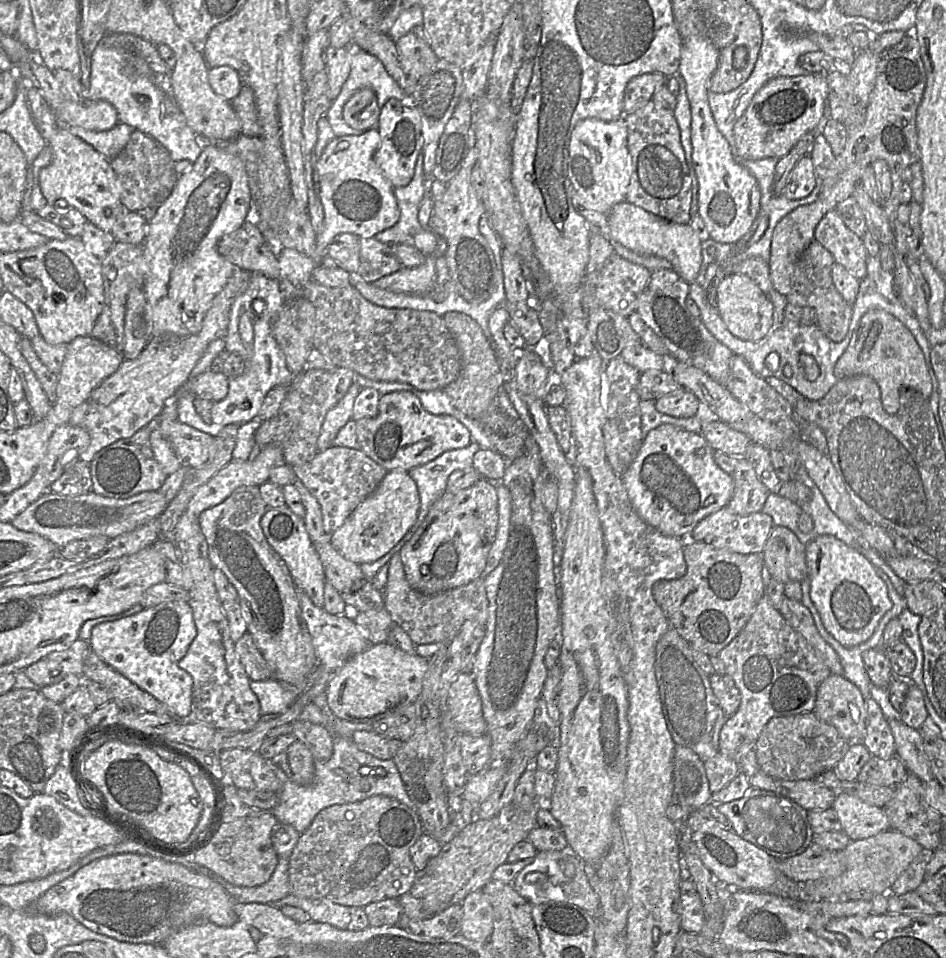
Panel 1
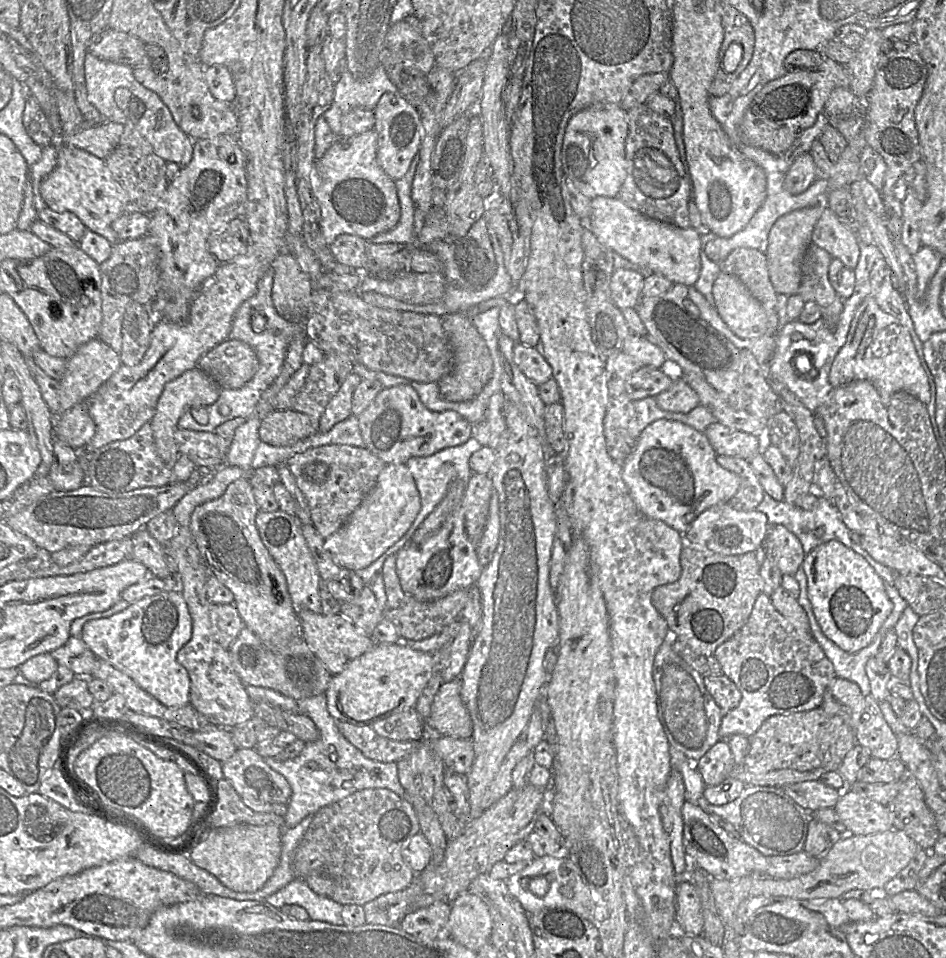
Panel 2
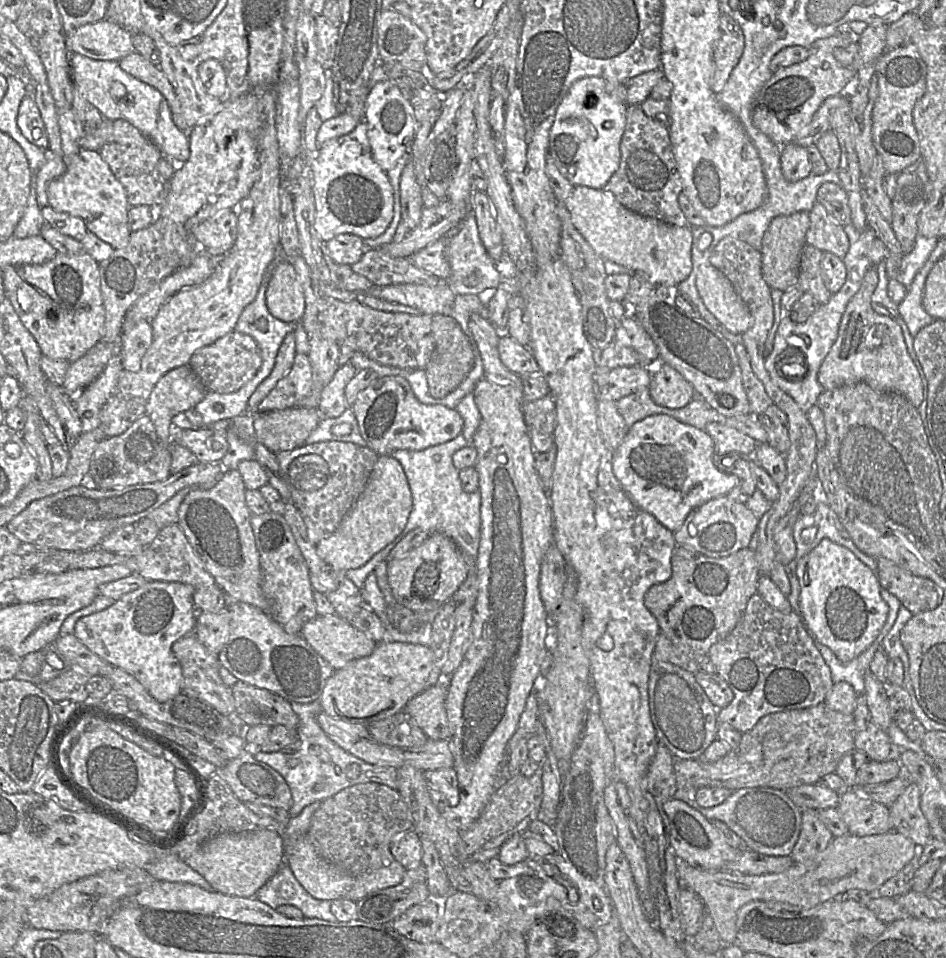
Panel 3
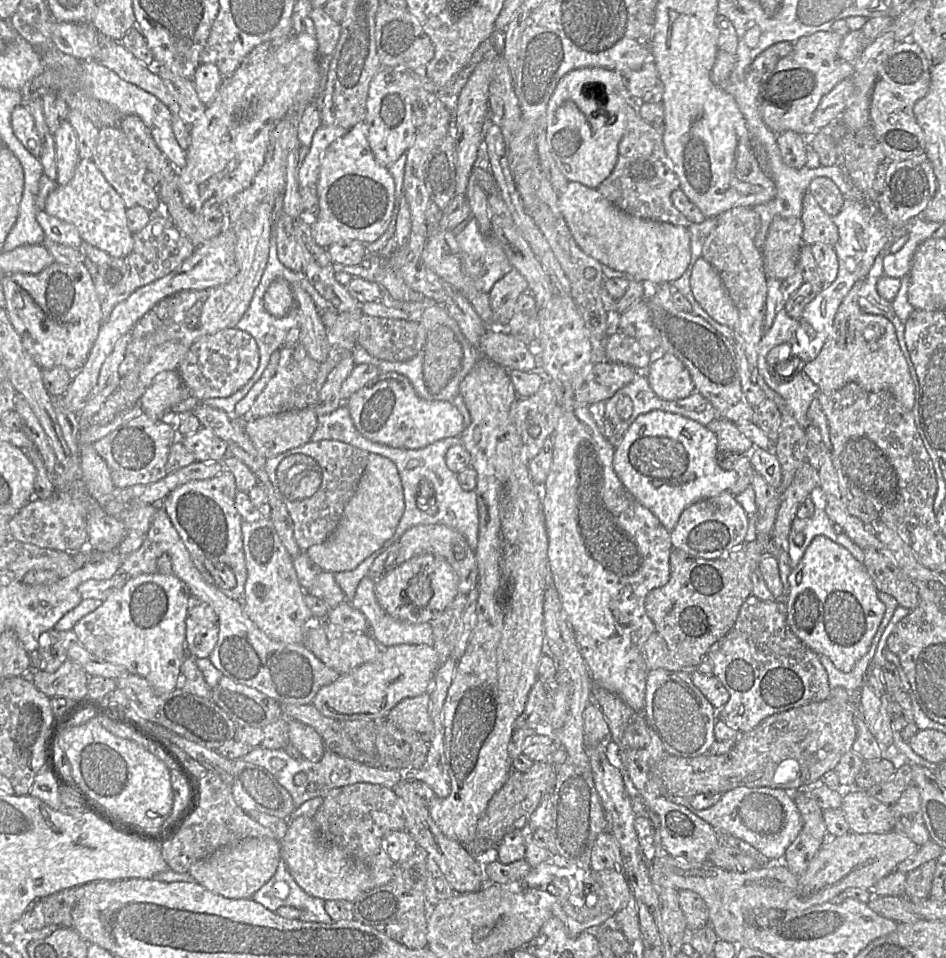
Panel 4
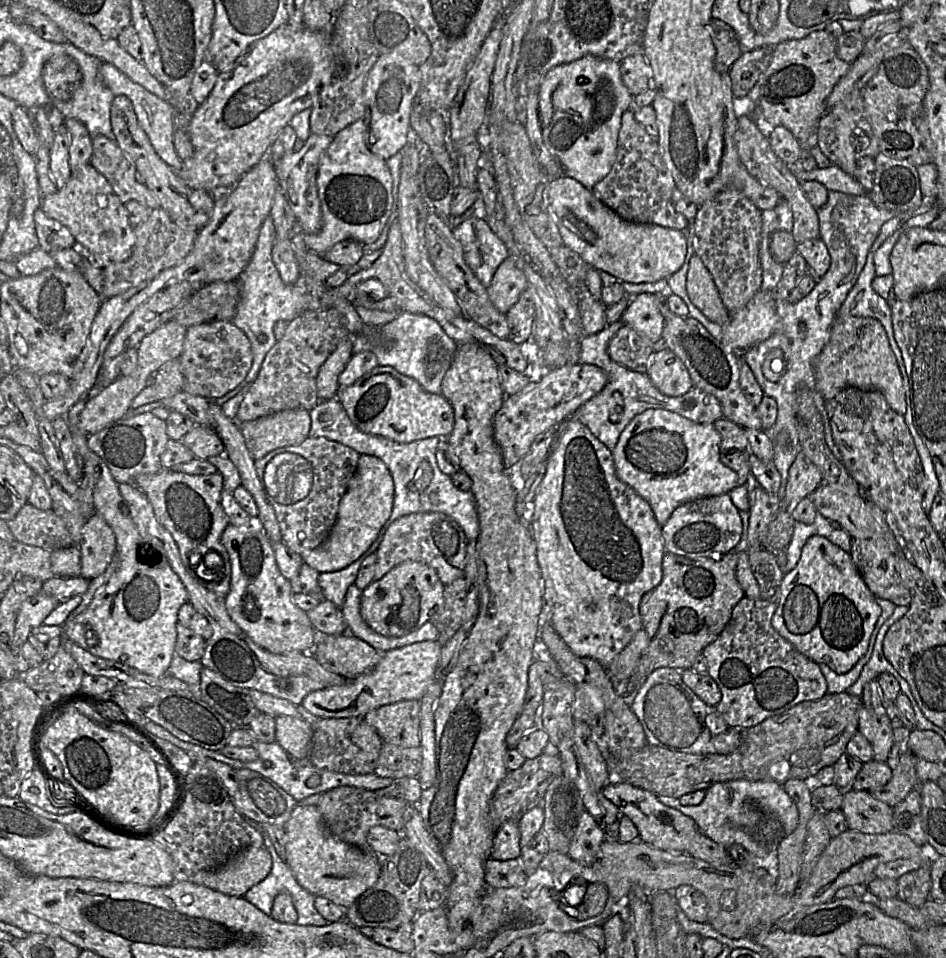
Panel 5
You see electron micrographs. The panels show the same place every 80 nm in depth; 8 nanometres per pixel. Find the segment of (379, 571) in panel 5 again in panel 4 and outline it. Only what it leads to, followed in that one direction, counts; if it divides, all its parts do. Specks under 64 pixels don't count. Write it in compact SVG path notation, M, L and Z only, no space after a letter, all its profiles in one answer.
M442 524L416 525L406 530L398 539L398 543L400 549L394 567L416 555L432 553L443 557L457 574L459 594L466 595L472 589L478 588L478 567L475 553L458 531Z

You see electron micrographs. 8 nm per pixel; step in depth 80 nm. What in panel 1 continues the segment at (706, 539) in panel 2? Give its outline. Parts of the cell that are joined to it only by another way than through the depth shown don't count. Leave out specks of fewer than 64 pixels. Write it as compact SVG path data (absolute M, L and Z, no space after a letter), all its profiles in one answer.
M724 507L702 519L687 539L695 542L704 542L716 548L727 549L739 554L762 555L774 526L772 518L766 513L757 512L747 516L740 516Z

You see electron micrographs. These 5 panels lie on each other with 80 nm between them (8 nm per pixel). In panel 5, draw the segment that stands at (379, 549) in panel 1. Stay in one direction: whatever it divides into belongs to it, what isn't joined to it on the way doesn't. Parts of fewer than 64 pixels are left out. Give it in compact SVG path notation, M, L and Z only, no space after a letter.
M362 454L347 491L339 504L336 523L327 539L305 552L304 562L319 573L342 570L356 561L376 540L389 519L394 500L394 482L386 464L378 457Z

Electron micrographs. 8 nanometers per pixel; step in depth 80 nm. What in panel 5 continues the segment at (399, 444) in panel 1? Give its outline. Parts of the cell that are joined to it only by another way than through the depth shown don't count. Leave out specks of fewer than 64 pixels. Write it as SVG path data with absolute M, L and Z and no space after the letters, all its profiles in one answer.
M378 365L352 385L338 385L336 398L344 406L350 420L361 431L399 443L410 443L434 436L447 437L455 425L453 407L444 396L426 391L416 380L401 374L391 366Z

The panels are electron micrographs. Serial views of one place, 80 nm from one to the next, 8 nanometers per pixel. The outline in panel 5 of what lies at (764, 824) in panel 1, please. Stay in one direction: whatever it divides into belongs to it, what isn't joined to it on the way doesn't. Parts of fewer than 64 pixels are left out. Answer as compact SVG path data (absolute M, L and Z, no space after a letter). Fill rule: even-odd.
M733 780L715 783L705 790L703 802L695 806L682 805L679 799L670 796L659 795L657 797L664 805L674 808L692 818L695 821L699 832L709 839L722 845L726 849L734 844L741 845L759 858L764 858L772 852L777 853L780 842L793 833L799 824L799 812L794 801L783 787L775 782ZM759 819L766 819L767 824L763 830L762 836L755 838L753 833L755 832L755 824Z

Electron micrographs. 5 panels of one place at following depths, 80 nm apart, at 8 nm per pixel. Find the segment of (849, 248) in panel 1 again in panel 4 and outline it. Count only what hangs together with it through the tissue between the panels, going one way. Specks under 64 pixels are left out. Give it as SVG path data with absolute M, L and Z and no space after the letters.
M807 192L803 198L801 220L804 225L803 243L823 243L834 247L839 241L838 227L832 217L818 204L814 196Z

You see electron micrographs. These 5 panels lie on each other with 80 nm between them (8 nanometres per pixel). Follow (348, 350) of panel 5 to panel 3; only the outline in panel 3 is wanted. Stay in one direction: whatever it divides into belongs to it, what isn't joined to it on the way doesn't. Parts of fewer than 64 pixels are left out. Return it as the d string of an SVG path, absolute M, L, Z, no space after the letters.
M347 362L335 372L330 382L322 390L320 402L316 407L319 421L336 418L346 410L345 387L356 371L354 366Z

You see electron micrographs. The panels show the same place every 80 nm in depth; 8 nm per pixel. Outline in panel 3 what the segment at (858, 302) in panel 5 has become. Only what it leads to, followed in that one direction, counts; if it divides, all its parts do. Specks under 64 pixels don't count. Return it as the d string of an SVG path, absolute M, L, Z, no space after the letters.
M884 260L881 261L877 265L876 269L879 280L878 286L875 288L874 292L871 295L871 306L875 312L890 317L901 327L908 353L920 373L925 388L926 379L922 370L922 366L913 348L913 336L910 333L905 321L899 314L898 311L899 304L894 303L888 296L887 286L889 279L886 273L886 262Z

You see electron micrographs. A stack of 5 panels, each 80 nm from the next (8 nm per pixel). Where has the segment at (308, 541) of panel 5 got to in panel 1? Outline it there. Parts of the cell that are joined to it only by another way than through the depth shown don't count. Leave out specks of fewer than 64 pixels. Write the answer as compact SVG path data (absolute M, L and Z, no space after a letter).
M331 445L325 450L318 451L310 461L304 464L291 467L296 478L318 501L324 531L330 535L377 488L387 472L383 466L375 462L361 449L336 445Z

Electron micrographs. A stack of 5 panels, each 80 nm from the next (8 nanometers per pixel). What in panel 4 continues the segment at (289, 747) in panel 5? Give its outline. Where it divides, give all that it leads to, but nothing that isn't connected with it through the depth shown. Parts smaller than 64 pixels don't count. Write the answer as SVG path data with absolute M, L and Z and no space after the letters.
M288 718L287 725L289 743L307 760L320 761L324 756L324 744L319 734L312 727L296 719Z

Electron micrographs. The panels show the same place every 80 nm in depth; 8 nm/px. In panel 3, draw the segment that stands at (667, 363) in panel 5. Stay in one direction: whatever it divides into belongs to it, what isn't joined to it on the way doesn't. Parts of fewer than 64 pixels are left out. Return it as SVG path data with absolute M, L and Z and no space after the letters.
M657 363L657 371L651 374L650 394L660 406L683 408L696 396L692 385L669 364Z

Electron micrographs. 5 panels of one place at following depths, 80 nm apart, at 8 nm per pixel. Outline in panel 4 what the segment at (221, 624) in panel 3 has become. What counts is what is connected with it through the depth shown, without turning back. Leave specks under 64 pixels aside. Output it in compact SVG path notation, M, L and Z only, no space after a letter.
M187 617L185 646L188 655L200 659L209 658L217 643L218 634L219 626L217 623L202 625Z

